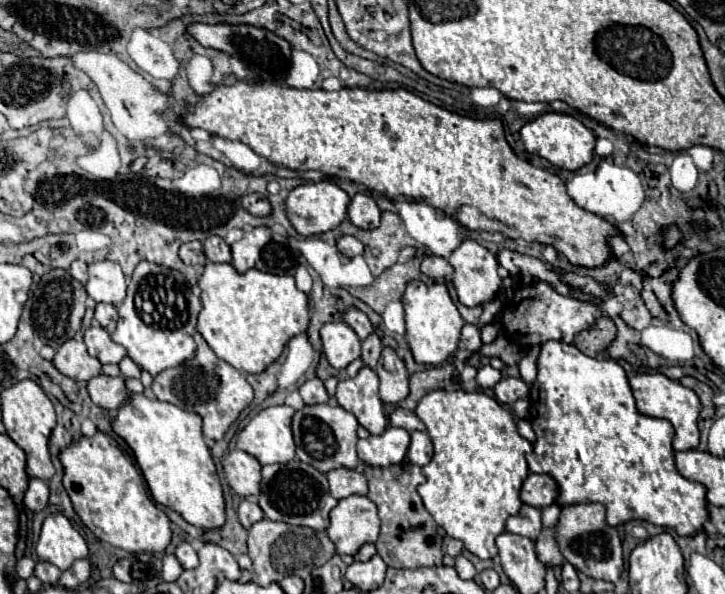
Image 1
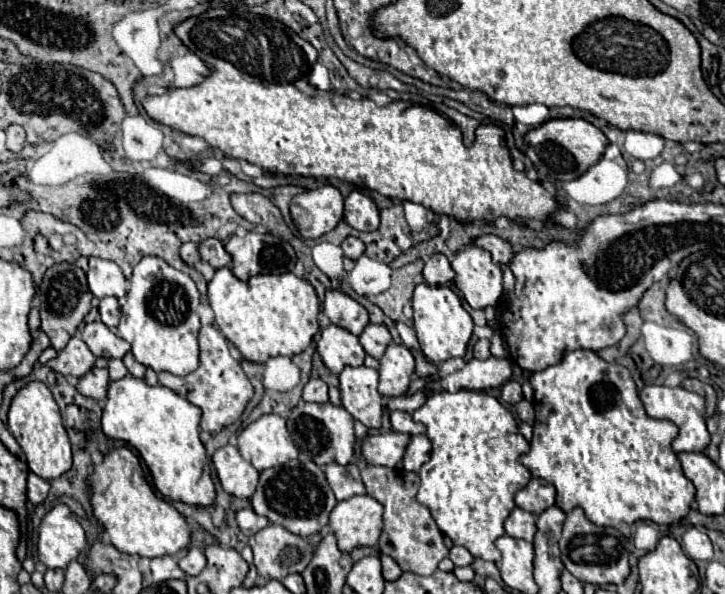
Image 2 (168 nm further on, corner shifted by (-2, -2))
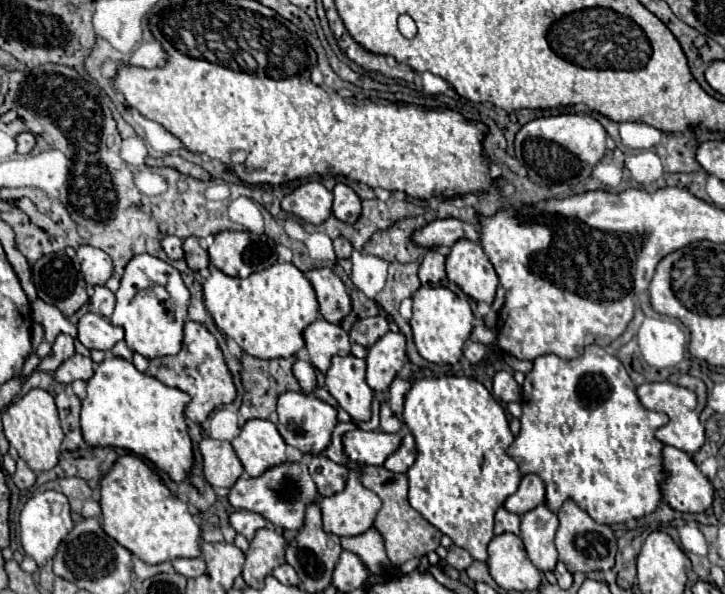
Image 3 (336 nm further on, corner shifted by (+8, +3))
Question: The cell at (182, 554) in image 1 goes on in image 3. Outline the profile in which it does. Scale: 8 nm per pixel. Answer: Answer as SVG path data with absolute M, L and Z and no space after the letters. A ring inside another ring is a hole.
M176 558L172 560L172 566L178 574L186 576L186 578L196 578L200 574L204 574L206 564L202 558Z

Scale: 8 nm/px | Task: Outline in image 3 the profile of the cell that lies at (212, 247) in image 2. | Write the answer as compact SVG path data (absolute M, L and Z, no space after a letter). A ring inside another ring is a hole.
M196 236L186 238L182 248L184 248L184 254L186 254L184 260L186 260L186 264L188 264L192 270L200 272L200 270L206 270L206 268L210 266L208 252L200 246L200 238L196 238Z

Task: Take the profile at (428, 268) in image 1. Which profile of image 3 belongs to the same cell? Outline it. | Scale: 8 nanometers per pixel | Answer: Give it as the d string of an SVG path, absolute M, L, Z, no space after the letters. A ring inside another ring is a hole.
M428 250L420 262L418 276L422 280L422 286L440 286L446 280L446 270L444 270L444 254L440 250Z

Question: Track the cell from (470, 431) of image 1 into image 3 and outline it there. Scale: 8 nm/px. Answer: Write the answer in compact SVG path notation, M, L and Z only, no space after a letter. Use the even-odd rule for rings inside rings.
M466 376L420 378L404 400L404 422L416 438L416 462L408 470L408 498L410 506L418 510L434 528L452 538L452 542L472 554L474 560L486 562L486 546L494 536L494 512L504 500L516 492L520 484L520 470L506 454L506 444L514 440L508 418L492 394L476 380Z

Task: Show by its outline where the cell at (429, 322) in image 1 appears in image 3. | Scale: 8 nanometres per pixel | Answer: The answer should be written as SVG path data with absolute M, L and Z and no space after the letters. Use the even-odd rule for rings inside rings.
M420 286L412 296L412 334L420 356L434 364L456 364L472 332L470 304L442 286Z

